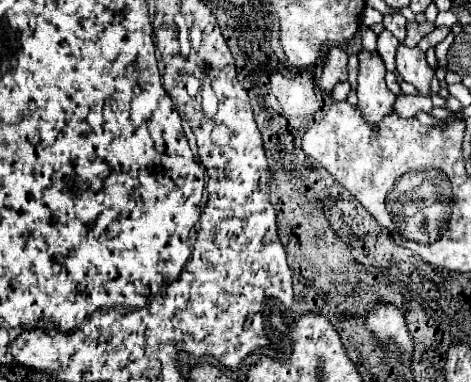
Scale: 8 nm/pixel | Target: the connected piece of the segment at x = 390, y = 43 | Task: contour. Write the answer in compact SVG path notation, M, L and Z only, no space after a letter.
M384 30L377 38L377 51L381 56L387 71L394 72L396 69L395 54L399 41L388 30Z

